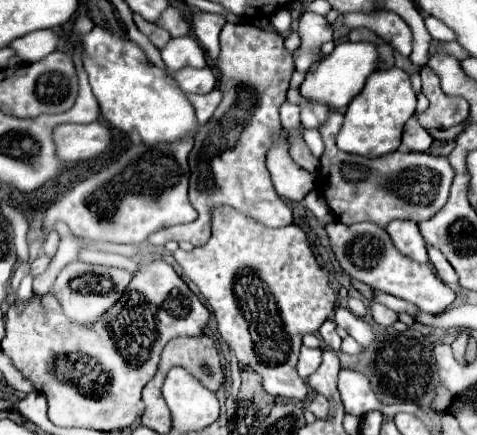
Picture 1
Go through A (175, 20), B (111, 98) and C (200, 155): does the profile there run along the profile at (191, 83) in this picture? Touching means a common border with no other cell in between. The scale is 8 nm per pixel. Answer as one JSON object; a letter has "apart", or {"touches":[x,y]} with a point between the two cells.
{"A":"apart","B":{"touches":[176,84]},"C":{"touches":[216,75]}}

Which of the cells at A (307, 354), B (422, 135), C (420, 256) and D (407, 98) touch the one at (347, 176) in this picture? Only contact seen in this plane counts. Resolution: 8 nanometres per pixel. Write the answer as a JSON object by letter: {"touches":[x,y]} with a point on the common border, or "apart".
{"A":"apart","B":{"touches":[415,151]},"C":{"touches":[403,219]},"D":{"touches":[355,153]}}

